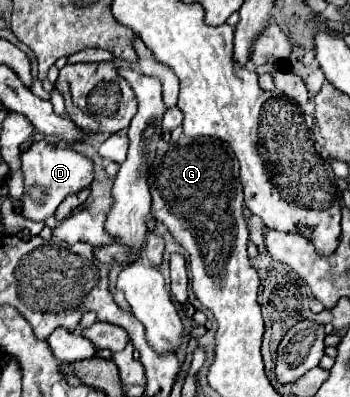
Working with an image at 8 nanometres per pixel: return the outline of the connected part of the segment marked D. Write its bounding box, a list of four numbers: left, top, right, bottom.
[20,142,94,221]

